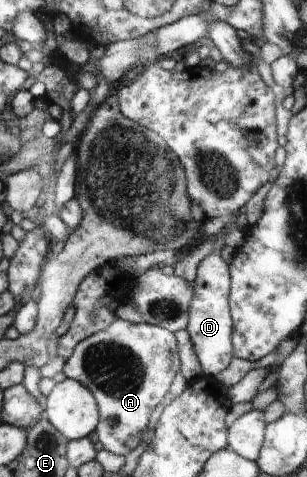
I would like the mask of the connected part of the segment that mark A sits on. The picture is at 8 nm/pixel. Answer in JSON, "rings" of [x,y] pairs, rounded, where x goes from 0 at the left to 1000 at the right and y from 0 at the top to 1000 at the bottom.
{"rings":[[[384,669],[336,694],[251,721],[202,778],[287,813],[322,847],[316,918],[339,943],[410,958],[453,935],[492,864],[531,843],[564,788],[583,780],[570,704],[518,683]]]}

